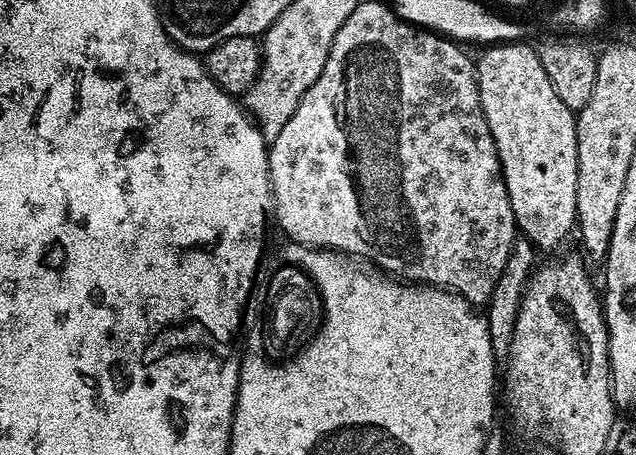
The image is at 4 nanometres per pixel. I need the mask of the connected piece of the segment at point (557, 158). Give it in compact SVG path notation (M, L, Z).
M508 41L506 44L491 44L487 50L475 62L475 76L479 79L479 95L481 96L481 108L485 112L485 120L489 124L489 132L495 141L495 147L499 153L499 163L503 169L503 179L505 188L509 196L509 204L513 208L513 216L518 233L527 238L532 243L536 251L551 250L554 246L559 246L567 238L567 233L574 231L577 226L577 136L575 135L576 115L557 97L557 92L553 84L549 84L549 76L545 76L545 68L541 64L538 53L534 49L530 50L530 45L522 41Z

